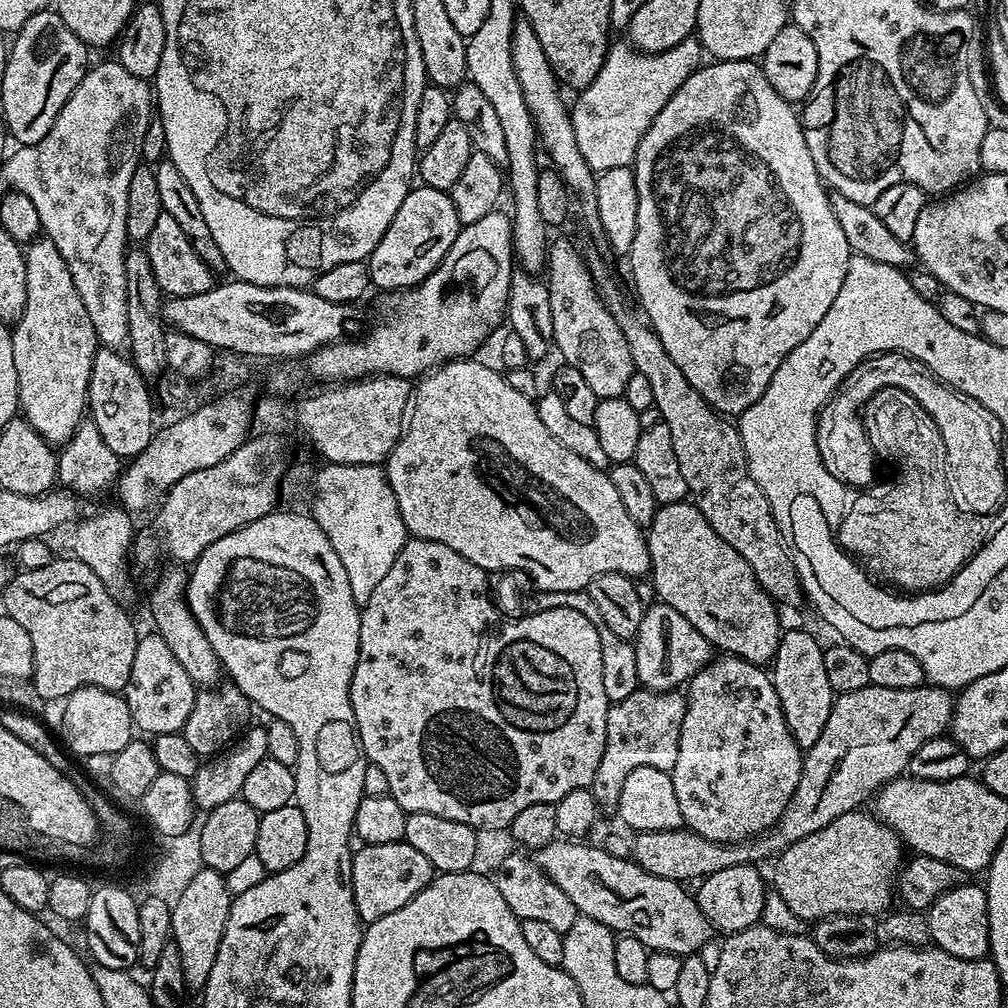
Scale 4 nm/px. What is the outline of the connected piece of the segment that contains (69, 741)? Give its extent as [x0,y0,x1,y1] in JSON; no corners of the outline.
[59,686,134,758]

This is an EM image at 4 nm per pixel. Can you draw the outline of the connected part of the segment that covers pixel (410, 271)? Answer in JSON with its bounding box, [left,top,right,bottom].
[366,186,461,290]

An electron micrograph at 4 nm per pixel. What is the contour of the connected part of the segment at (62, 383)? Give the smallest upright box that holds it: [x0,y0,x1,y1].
[11,238,98,446]

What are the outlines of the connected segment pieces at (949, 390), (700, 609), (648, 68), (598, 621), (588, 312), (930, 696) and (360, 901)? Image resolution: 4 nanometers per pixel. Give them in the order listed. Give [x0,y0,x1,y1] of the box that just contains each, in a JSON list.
[[816,352,1004,515],[646,502,782,665],[571,38,706,173],[490,570,640,704],[546,239,634,400],[631,684,954,882],[352,844,434,922]]

